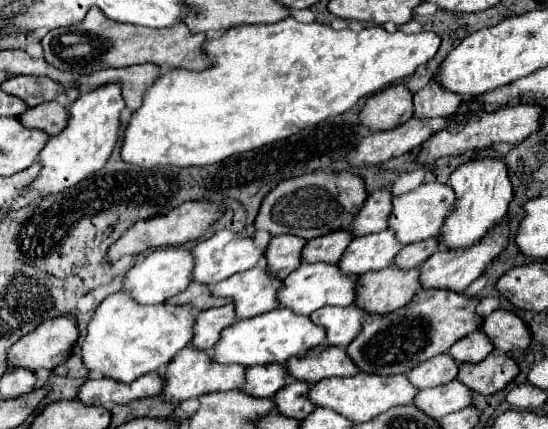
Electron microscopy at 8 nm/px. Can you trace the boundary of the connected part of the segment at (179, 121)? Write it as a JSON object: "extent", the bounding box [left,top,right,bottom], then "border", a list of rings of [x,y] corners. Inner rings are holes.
{"extent":[121,17,441,169],"border":[[[293,17],[273,25],[231,27],[221,37],[207,39],[203,51],[213,61],[209,69],[201,73],[173,73],[171,69],[161,71],[153,85],[143,93],[141,107],[133,111],[125,127],[121,159],[143,169],[153,169],[157,165],[215,165],[231,155],[287,139],[305,127],[315,127],[329,117],[349,111],[361,97],[369,97],[415,73],[419,65],[427,63],[437,53],[439,45],[441,39],[437,33],[387,33],[383,27],[335,31],[321,23],[299,23]],[[367,47],[371,47],[371,53],[365,51]]]}

